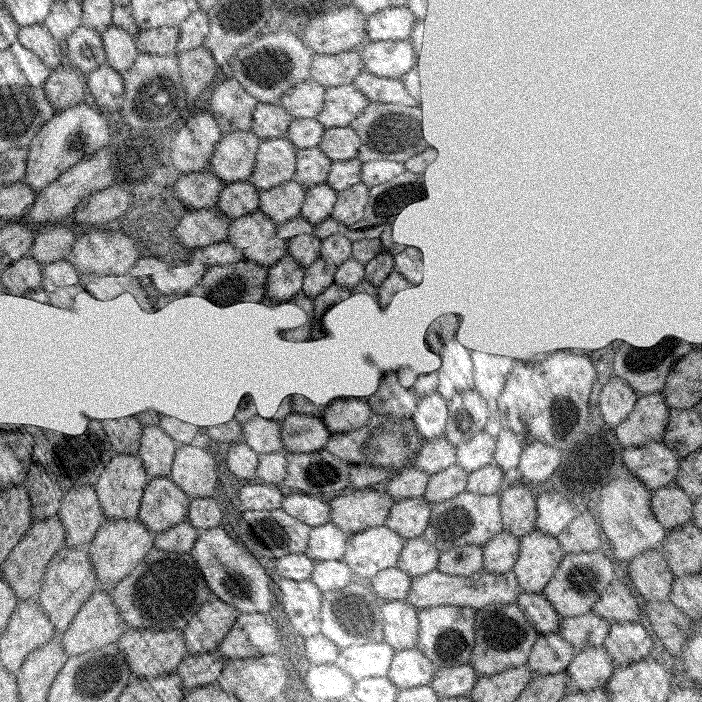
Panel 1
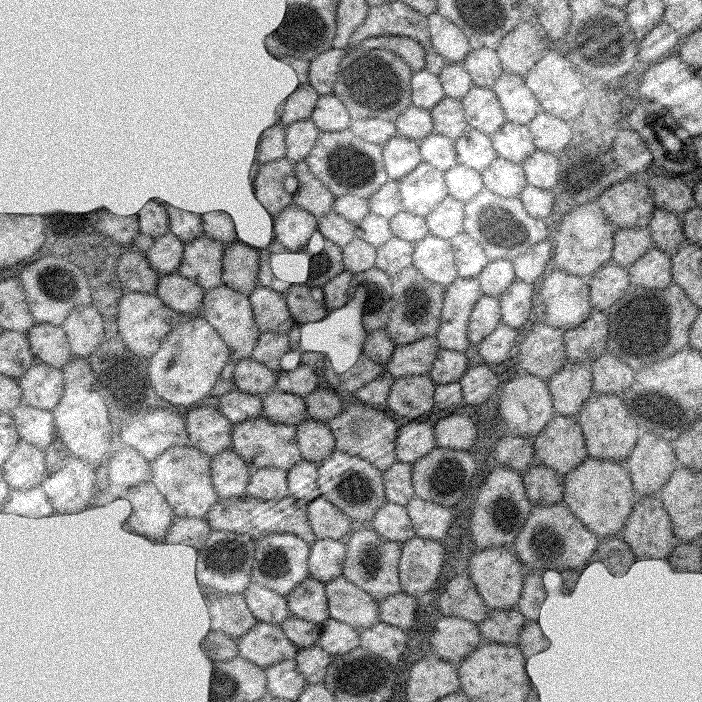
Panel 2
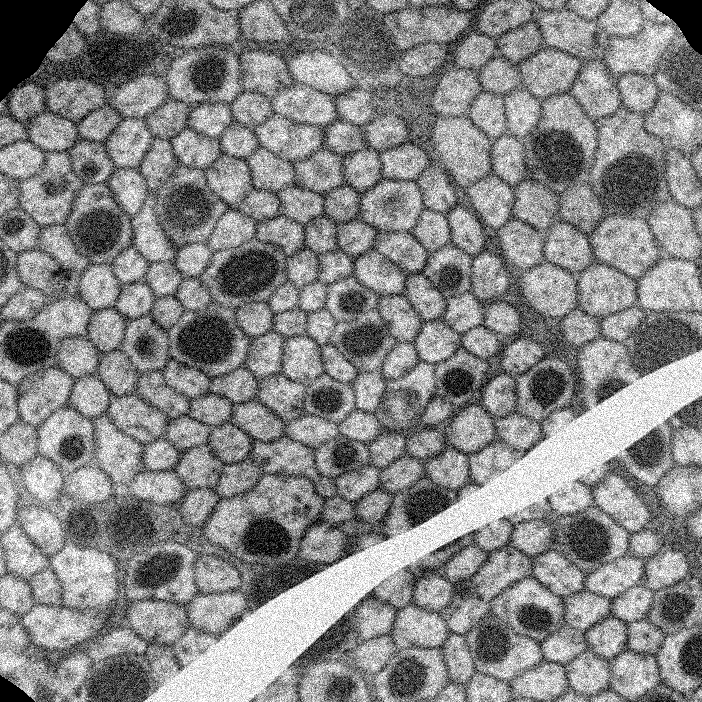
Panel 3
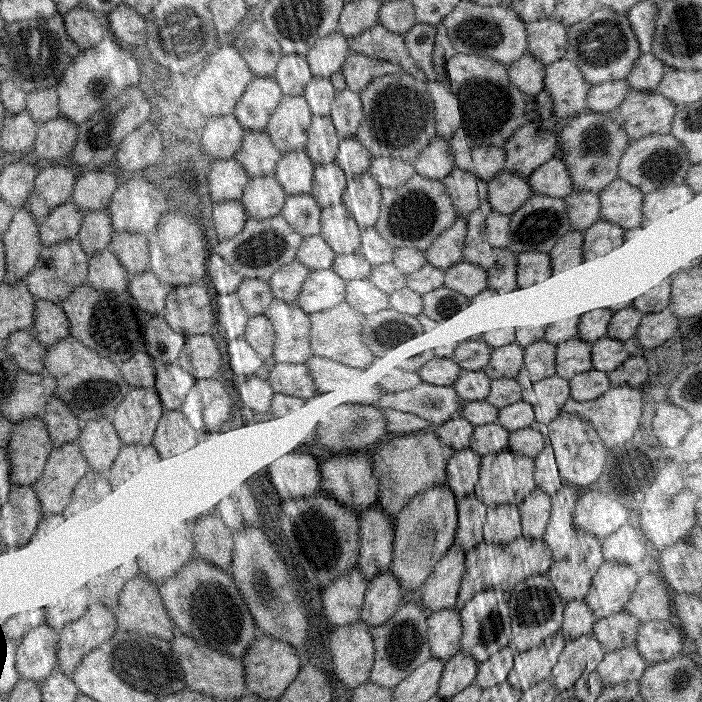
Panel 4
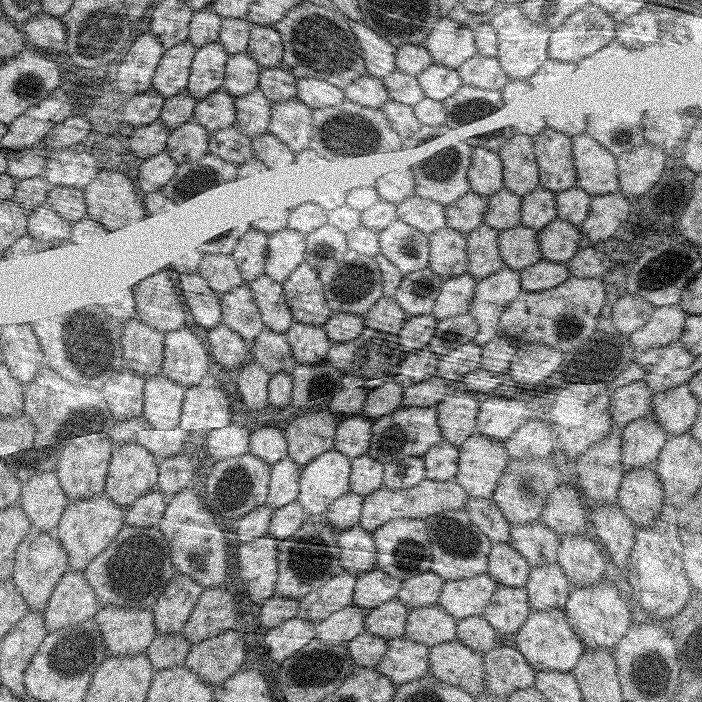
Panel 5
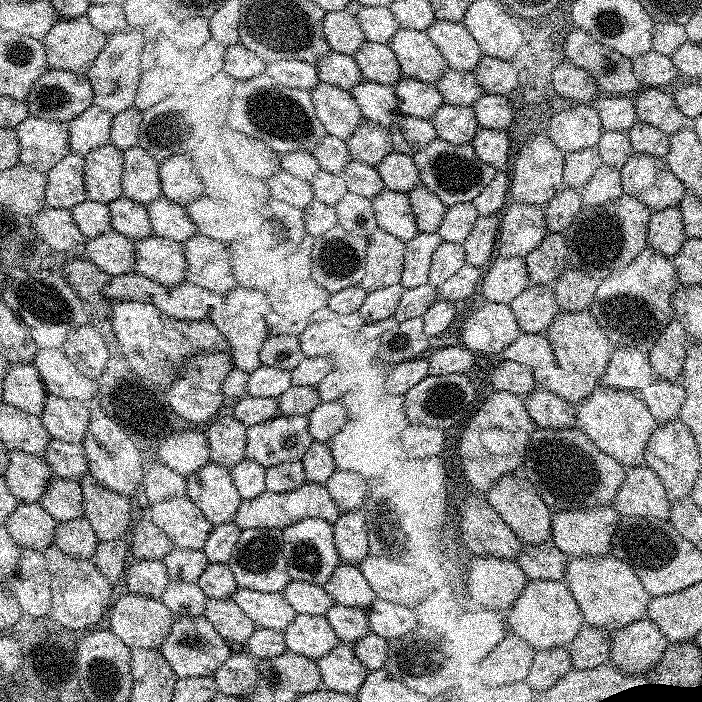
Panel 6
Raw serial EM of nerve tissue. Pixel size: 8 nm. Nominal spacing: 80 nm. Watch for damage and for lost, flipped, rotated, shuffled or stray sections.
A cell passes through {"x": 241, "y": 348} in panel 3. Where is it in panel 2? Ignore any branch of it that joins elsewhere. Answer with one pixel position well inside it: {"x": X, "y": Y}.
{"x": 276, "y": 186}

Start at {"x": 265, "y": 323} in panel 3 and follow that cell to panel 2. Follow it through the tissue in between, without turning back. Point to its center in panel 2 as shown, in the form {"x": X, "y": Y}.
{"x": 313, "y": 195}

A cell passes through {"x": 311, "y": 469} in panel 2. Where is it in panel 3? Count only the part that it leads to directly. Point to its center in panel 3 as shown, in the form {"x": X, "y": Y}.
{"x": 493, "y": 530}

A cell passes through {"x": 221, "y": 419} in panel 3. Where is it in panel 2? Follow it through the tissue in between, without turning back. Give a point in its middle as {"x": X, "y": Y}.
{"x": 220, "y": 223}

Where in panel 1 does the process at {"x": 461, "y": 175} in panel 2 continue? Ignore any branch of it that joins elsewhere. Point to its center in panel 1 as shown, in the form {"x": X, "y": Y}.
{"x": 266, "y": 248}

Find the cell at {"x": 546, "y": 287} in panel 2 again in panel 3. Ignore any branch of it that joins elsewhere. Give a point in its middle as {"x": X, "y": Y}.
{"x": 493, "y": 198}

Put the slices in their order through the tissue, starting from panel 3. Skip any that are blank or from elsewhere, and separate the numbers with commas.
3, 1, 5, 6, 4, 2

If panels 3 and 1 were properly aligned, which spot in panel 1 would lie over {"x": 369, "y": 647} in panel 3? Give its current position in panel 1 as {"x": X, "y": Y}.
{"x": 576, "y": 528}

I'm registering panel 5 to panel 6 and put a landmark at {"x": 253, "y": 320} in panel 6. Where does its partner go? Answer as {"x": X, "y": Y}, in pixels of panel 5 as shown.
{"x": 483, "y": 294}

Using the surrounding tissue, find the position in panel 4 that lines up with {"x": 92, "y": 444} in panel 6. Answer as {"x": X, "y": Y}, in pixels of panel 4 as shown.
{"x": 685, "y": 504}

